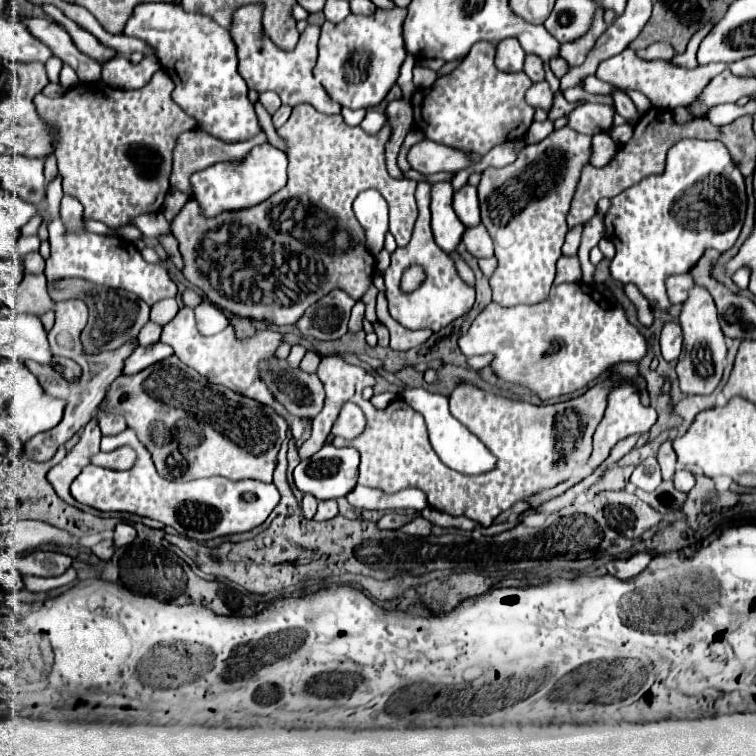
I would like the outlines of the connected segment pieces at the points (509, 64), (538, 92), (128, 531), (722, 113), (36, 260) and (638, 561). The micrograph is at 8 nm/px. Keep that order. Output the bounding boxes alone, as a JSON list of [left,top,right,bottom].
[[495,39,525,73],[525,81,553,113],[115,523,137,547],[707,103,745,125],[25,253,45,273],[615,553,653,579]]

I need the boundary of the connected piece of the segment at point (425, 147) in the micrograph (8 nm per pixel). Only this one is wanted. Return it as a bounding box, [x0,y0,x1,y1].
[409,141,483,175]

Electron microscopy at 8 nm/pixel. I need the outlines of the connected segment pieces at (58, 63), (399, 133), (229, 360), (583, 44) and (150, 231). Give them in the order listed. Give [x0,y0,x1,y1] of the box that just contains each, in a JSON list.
[[45,55,63,81],[385,99,413,179],[161,307,305,439],[561,7,607,67],[135,213,171,239]]

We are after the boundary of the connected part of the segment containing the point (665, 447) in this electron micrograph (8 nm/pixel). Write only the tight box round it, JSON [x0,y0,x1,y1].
[657,441,677,481]

